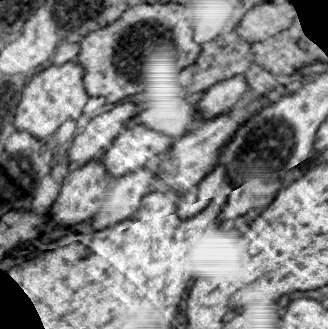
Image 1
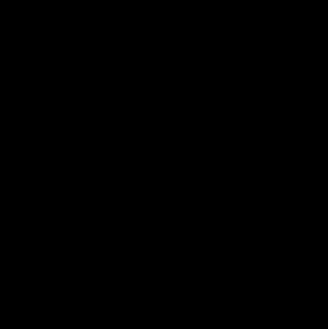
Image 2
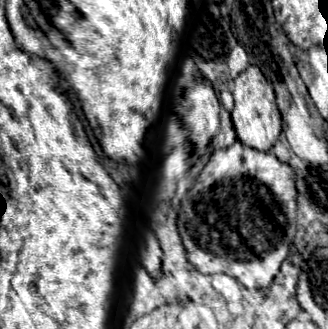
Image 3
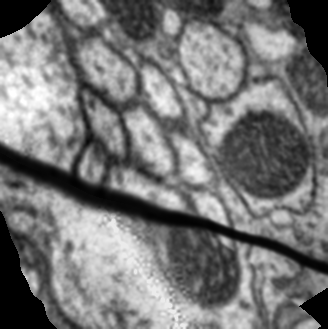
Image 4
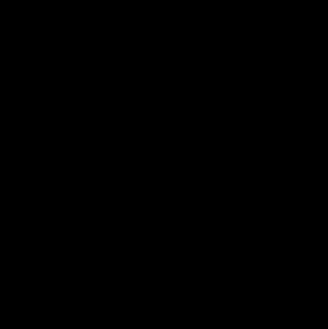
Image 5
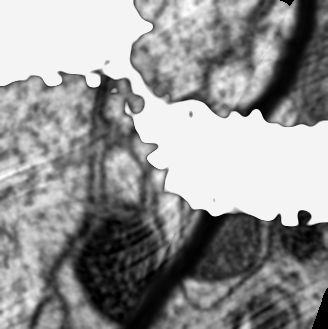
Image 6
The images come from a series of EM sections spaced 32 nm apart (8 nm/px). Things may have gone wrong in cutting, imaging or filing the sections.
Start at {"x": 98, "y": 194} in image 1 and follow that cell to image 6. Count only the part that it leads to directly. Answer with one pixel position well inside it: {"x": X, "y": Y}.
{"x": 230, "y": 96}

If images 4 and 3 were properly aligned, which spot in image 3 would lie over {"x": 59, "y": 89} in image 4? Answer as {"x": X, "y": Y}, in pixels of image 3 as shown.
{"x": 158, "y": 67}

